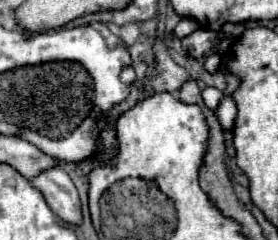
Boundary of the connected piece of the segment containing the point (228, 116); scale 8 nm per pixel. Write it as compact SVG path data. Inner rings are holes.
M224 97L220 101L220 107L218 107L218 121L222 123L224 129L232 129L234 125L234 119L236 119L236 103L232 97Z

